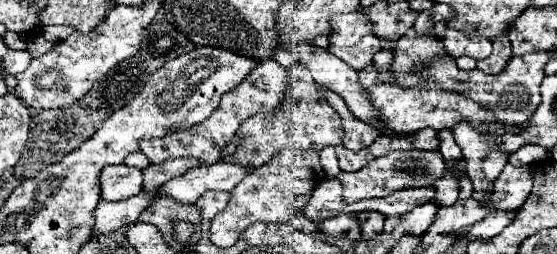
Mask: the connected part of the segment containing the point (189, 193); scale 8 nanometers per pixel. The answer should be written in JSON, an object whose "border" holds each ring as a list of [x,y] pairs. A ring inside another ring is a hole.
{"border":[[[216,162],[212,166],[198,166],[162,184],[160,194],[170,196],[182,204],[194,204],[208,190],[230,192],[250,172],[252,170],[244,166],[232,166],[226,162]]]}

